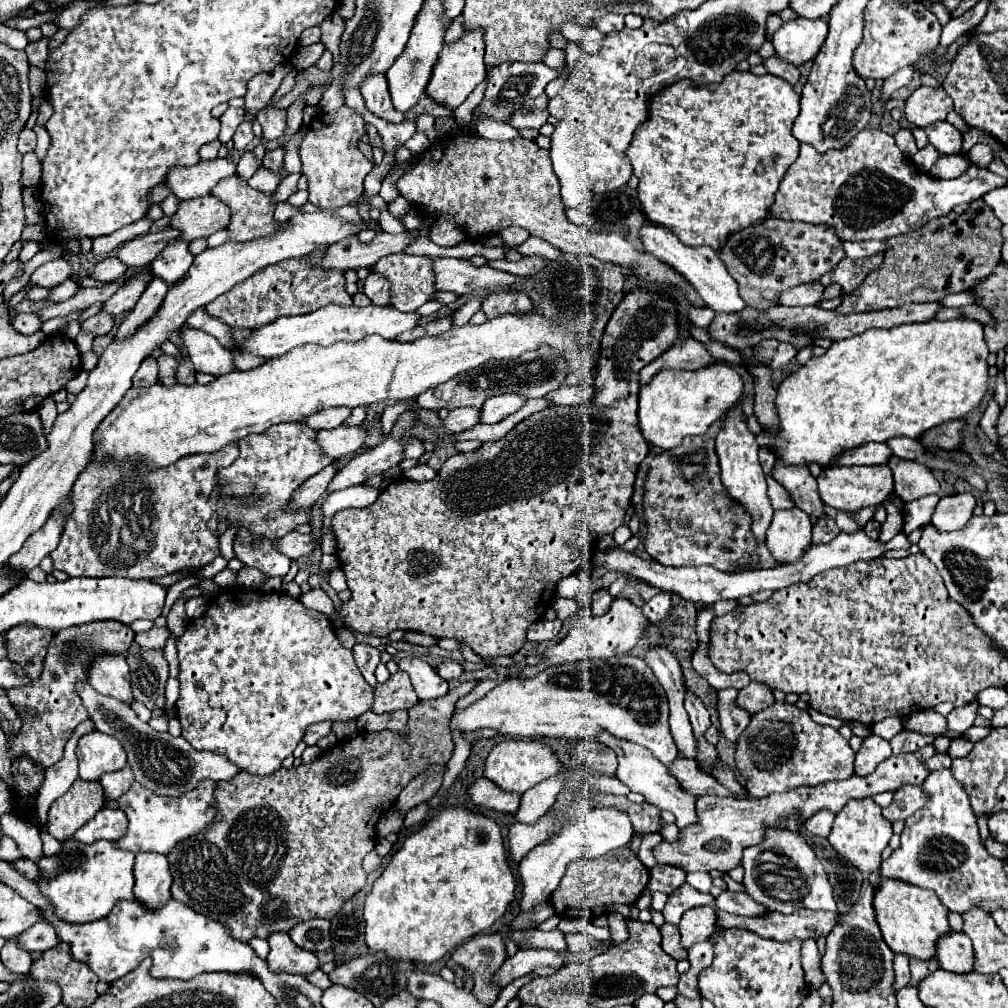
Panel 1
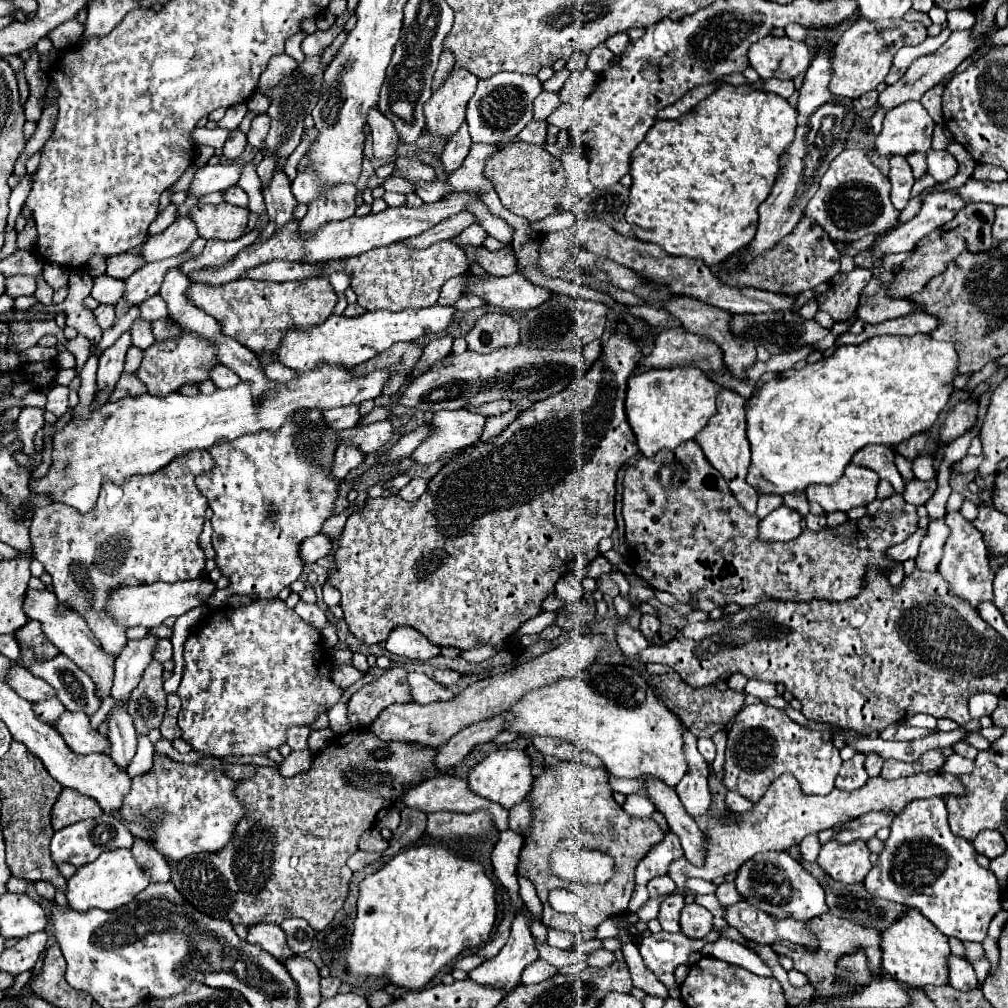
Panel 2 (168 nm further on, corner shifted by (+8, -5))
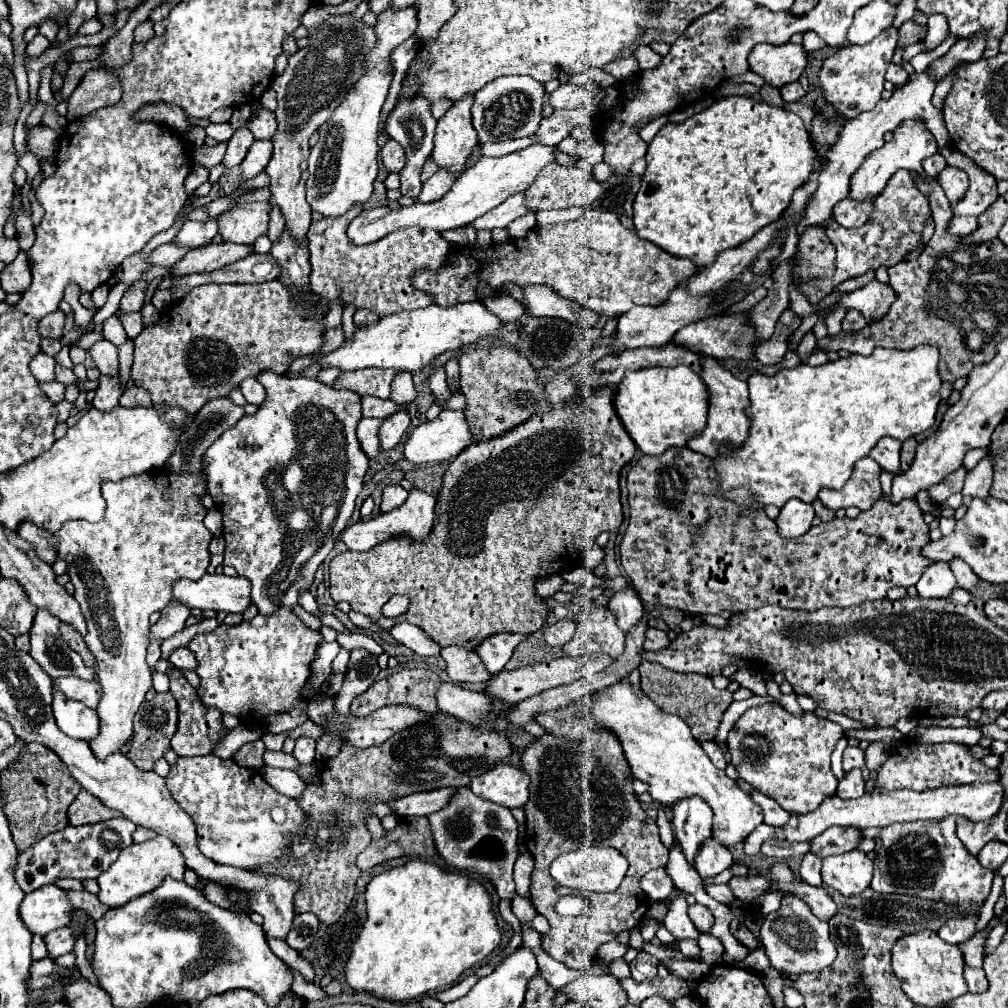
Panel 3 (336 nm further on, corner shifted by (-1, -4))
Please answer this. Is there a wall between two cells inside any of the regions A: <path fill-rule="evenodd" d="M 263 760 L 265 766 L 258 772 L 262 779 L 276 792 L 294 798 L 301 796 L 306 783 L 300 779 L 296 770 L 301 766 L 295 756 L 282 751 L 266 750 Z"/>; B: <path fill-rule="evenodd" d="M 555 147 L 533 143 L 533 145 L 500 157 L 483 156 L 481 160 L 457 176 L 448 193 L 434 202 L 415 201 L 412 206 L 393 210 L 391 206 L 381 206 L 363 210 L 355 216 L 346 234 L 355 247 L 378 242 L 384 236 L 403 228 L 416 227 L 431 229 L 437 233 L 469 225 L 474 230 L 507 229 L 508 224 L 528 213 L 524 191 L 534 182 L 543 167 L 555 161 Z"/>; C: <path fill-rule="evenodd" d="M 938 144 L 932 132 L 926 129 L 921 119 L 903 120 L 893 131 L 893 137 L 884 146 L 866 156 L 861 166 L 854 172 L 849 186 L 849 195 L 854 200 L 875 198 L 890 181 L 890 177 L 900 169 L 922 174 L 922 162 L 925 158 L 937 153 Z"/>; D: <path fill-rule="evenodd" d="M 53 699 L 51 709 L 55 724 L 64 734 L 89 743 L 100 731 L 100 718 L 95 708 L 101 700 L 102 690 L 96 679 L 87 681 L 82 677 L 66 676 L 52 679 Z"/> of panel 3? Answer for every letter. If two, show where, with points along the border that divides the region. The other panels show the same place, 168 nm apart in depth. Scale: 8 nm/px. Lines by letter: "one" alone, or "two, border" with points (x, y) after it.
A: two, border (265, 765), (288, 768), (295, 771)
B: two, border (523, 192), (514, 193), (468, 224)
C: one
D: two, border (53, 689), (56, 688), (66, 698), (76, 699), (94, 709)

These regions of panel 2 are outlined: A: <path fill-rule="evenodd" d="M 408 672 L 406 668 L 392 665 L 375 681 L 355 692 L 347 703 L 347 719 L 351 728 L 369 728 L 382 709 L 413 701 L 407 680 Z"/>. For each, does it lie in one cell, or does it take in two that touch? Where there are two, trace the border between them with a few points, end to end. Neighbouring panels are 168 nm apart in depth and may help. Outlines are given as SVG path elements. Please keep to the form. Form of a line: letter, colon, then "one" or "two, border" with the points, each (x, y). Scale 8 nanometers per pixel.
A: one

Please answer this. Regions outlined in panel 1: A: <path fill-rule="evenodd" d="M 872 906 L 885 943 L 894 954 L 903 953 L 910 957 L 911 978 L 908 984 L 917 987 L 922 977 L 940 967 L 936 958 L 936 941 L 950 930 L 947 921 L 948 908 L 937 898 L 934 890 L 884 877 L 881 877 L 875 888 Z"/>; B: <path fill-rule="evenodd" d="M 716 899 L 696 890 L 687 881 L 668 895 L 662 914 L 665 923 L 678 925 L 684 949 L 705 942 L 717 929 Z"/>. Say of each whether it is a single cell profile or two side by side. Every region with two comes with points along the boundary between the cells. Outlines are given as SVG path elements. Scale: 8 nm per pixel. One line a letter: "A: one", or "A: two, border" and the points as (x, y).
A: two, border (910, 957), (914, 956), (921, 959), (935, 957)
B: two, border (714, 905), (705, 904), (691, 907), (680, 918), (678, 925)

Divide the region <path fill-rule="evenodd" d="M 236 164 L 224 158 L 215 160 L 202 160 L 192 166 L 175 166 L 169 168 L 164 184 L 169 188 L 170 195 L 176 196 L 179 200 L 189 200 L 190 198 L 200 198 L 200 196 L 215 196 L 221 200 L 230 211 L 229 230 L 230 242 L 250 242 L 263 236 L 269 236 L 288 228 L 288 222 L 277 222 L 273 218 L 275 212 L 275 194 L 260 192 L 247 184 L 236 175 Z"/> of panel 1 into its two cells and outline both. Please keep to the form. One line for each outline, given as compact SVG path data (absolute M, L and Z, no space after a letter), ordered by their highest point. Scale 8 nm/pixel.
M224 158L202 160L192 166L169 168L164 184L179 200L209 195L220 180L236 175L236 164Z
M237 175L220 180L210 193L229 208L230 219L226 229L229 230L230 242L250 242L256 238L273 235L289 226L288 222L277 222L273 218L276 205L275 200L273 200L273 196L275 196L273 192L265 193L255 190L247 184L247 181L242 180Z

